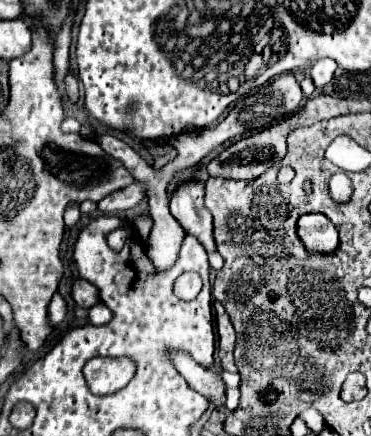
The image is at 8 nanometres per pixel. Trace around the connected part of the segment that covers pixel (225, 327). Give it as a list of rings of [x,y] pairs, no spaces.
[[[213,302],[215,314],[217,314],[217,332],[219,332],[219,358],[223,370],[237,372],[237,366],[233,362],[233,346],[235,346],[235,330],[229,320],[229,314],[225,312],[221,302]]]

